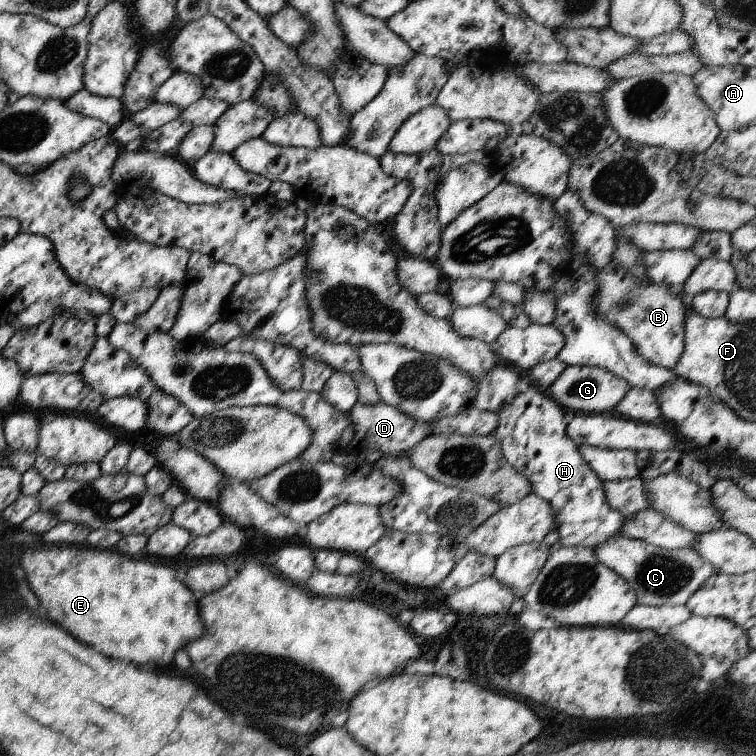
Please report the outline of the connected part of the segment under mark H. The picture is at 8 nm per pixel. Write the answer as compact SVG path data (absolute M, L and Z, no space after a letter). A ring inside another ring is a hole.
M532 384L503 404L496 414L497 428L493 434L499 441L502 457L507 465L524 475L531 493L549 503L558 534L555 546L593 549L611 536L622 534L624 517L607 506L602 481L581 458L578 446L566 434L566 411Z

